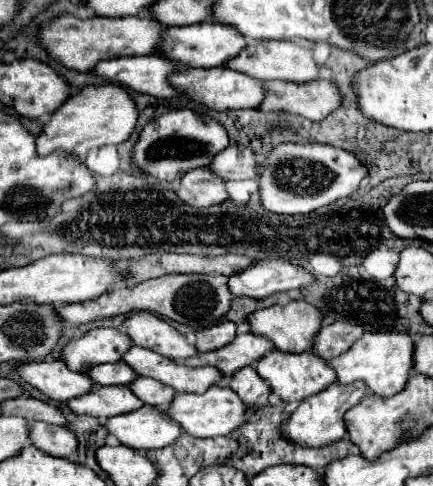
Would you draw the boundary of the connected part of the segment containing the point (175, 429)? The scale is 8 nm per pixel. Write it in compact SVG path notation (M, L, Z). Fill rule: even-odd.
M142 406L136 412L120 414L104 422L108 432L134 450L154 450L176 442L184 430L156 406Z

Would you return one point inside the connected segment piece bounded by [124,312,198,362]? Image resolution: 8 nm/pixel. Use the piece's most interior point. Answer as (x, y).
(146, 330)

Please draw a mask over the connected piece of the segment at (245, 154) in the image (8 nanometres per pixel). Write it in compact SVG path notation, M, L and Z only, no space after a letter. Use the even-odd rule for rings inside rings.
M228 146L208 164L208 170L222 180L256 178L256 158L246 146Z

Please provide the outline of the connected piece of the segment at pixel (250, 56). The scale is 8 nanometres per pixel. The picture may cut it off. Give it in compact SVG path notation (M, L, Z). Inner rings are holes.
M248 40L246 48L228 60L226 68L248 74L250 78L256 80L286 80L286 82L308 82L308 80L316 80L318 78L318 64L312 58L312 50L308 48L300 48L294 46L290 42L282 42L282 40Z

